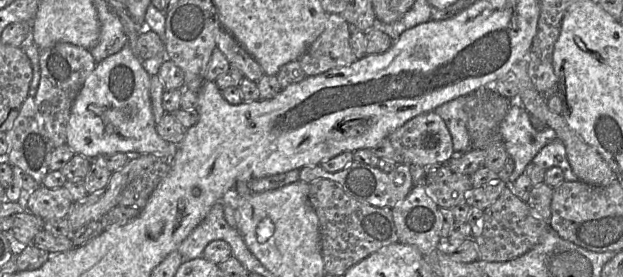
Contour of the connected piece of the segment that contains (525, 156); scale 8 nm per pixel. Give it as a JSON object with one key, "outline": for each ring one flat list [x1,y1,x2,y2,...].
{"outline":[[511,106,499,126,503,144,514,160,514,169,509,182,514,181,525,171,536,154,548,143,557,139,552,128,536,131,530,123,530,115,524,107]]}

